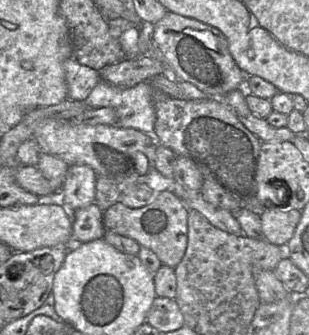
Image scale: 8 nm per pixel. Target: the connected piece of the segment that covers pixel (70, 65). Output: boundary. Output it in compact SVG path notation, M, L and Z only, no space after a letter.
M68 58L63 63L68 98L84 101L96 84L101 80L100 73Z

